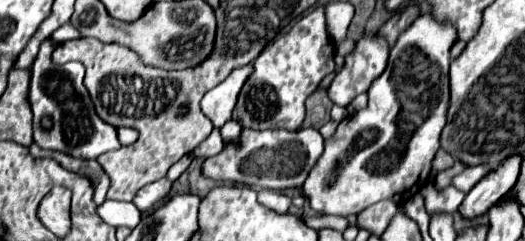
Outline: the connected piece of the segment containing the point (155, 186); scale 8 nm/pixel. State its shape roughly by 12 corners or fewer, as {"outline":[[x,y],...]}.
{"outline":[[168,178],[144,186],[134,204],[150,210],[172,190]]}

